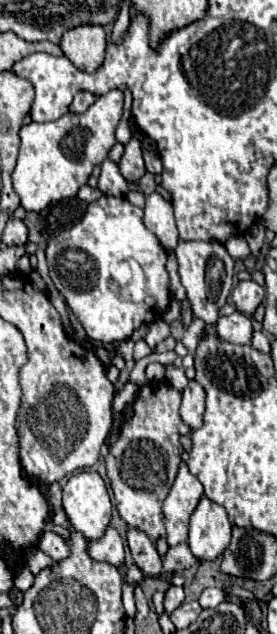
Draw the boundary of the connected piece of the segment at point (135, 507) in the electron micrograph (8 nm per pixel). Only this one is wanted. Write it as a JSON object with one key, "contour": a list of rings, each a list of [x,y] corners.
{"contour":[[[167,380],[149,382],[139,388],[133,402],[133,416],[120,430],[119,440],[111,446],[107,456],[107,476],[115,492],[117,510],[131,528],[143,530],[153,542],[165,534],[163,526],[163,500],[169,494],[179,464],[181,464],[181,436],[193,430],[179,416],[181,392]]]}

